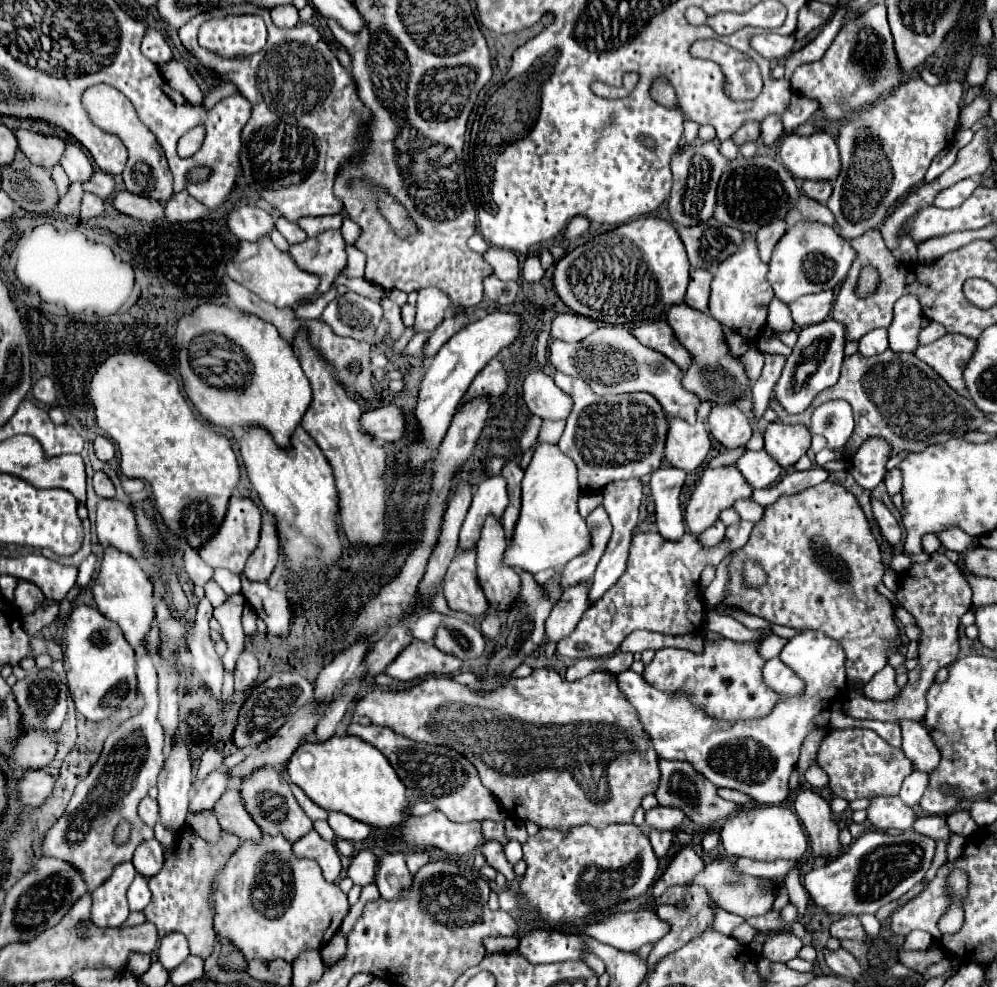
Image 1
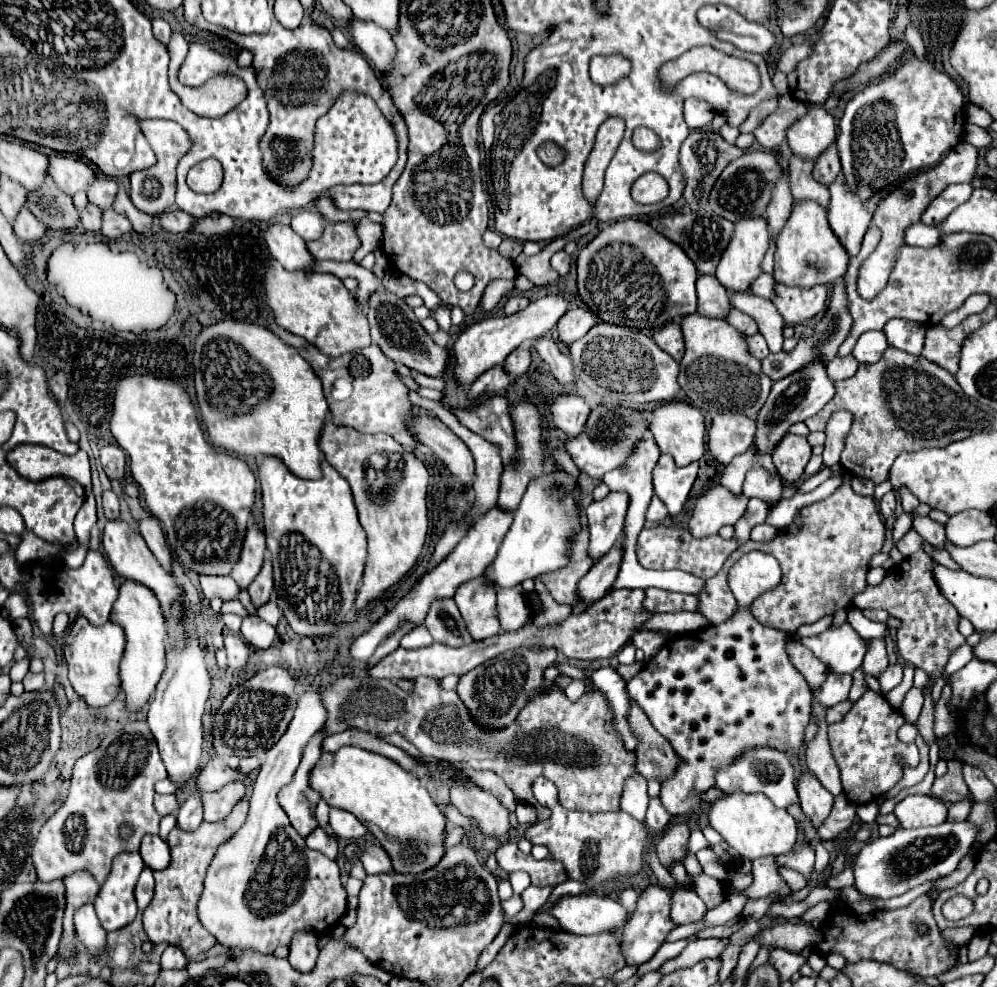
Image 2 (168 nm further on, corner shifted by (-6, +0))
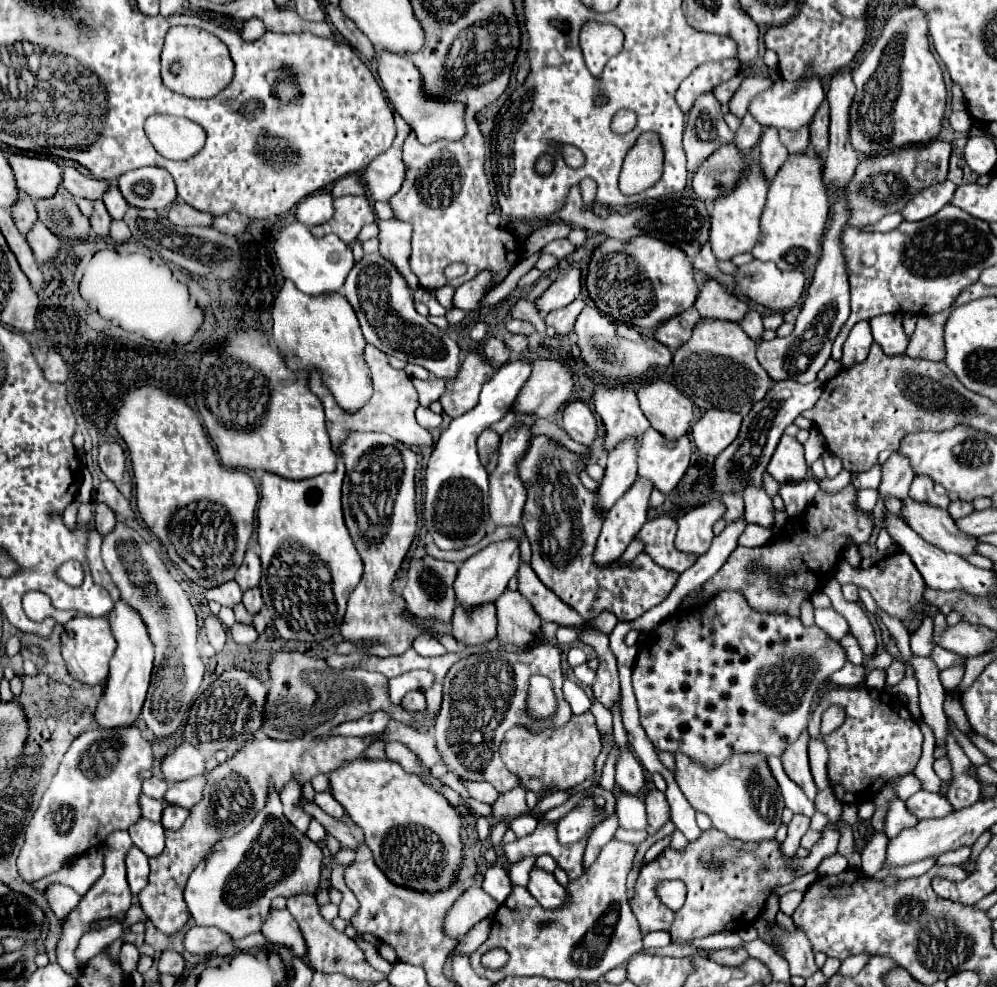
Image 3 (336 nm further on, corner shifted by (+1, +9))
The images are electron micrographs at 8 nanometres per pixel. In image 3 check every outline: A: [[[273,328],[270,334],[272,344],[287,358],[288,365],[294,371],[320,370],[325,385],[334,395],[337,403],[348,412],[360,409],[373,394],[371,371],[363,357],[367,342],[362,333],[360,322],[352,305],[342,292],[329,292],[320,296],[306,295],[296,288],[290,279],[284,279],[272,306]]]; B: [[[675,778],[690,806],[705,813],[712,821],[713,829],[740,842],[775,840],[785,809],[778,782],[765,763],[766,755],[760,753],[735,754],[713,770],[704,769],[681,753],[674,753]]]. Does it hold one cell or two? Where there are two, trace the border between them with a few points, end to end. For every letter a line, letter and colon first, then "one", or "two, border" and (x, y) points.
A: one
B: one

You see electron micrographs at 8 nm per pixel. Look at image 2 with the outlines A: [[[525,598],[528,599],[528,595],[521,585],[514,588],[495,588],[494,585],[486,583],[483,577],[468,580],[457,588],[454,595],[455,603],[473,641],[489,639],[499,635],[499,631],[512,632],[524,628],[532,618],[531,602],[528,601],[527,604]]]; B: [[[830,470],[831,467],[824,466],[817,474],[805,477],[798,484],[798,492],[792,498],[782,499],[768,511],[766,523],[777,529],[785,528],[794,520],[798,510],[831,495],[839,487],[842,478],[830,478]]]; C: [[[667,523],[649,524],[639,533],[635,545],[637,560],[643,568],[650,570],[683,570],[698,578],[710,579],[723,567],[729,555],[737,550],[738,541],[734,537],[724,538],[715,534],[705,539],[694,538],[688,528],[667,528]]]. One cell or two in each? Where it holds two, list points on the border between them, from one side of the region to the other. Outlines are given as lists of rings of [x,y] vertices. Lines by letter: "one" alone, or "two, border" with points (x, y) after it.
A: two, border (495, 588), (495, 607), (499, 627), (502, 630)
B: two, border (830, 478), (825, 479), (817, 487), (809, 491), (797, 493)
C: one

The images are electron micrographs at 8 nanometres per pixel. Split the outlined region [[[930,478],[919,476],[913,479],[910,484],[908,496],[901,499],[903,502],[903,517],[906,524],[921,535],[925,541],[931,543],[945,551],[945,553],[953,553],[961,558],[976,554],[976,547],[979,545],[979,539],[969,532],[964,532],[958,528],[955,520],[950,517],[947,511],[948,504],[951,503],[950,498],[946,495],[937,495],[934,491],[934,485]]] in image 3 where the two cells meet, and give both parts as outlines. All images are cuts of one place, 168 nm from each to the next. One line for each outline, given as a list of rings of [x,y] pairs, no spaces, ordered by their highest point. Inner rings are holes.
[[[925,476],[916,477],[910,484],[908,496],[914,501],[947,509],[948,504],[951,503],[950,498],[946,495],[937,495],[934,492],[934,484],[930,478],[925,478]]]
[[[910,496],[901,501],[906,524],[932,546],[961,558],[976,554],[979,539],[958,528],[947,509],[914,501]]]

